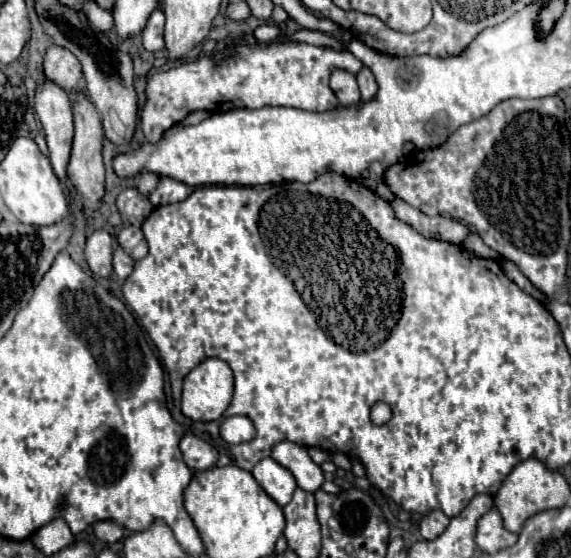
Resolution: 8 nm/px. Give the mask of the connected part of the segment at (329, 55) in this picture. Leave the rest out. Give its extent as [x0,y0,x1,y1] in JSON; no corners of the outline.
[139,43,361,143]

